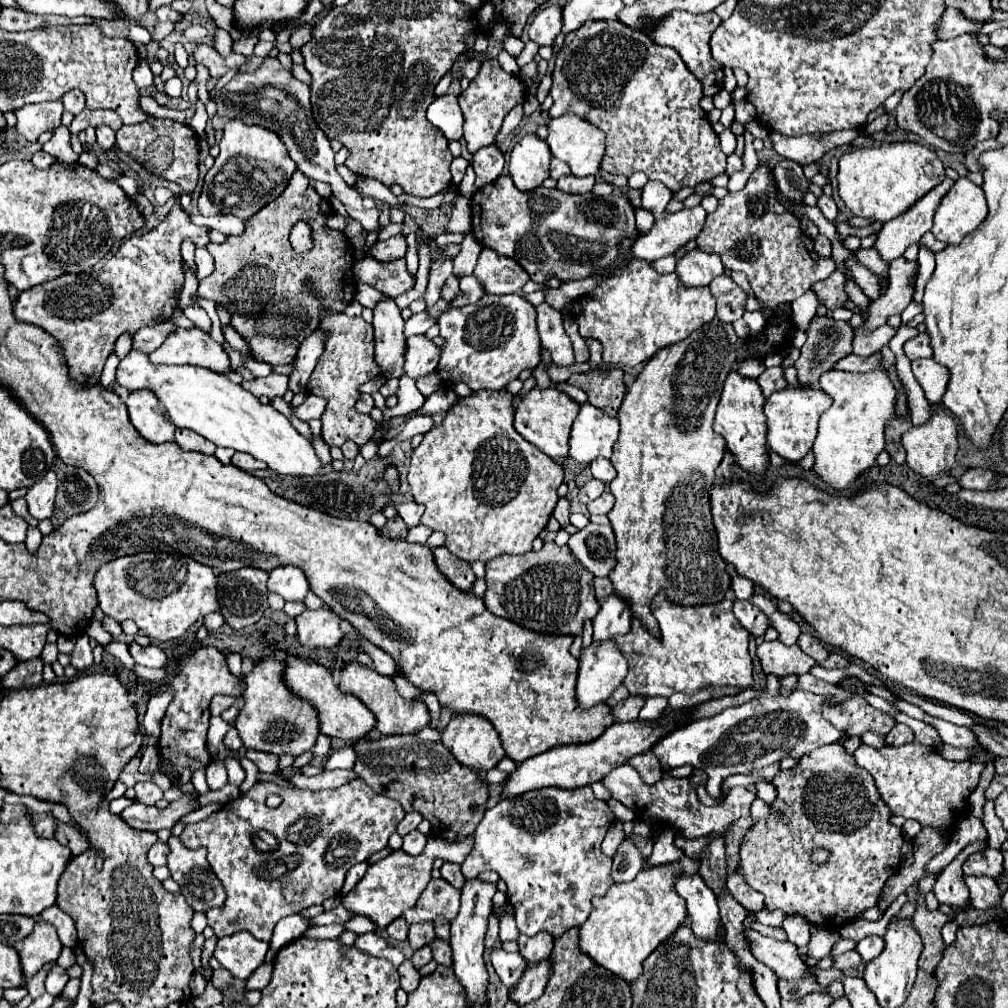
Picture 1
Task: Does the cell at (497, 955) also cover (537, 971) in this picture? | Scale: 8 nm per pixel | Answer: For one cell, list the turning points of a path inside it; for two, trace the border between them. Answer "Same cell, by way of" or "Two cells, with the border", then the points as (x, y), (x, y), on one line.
Two cells, with the border (510, 996), (514, 994), (515, 987), (518, 986), (519, 979), (522, 979), (522, 976), (526, 973), (526, 968), (529, 965)

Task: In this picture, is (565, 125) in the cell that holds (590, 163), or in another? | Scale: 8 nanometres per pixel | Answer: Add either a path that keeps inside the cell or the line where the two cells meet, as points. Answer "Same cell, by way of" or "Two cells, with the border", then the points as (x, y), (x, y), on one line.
Same cell, by way of (586, 163), (578, 145)

